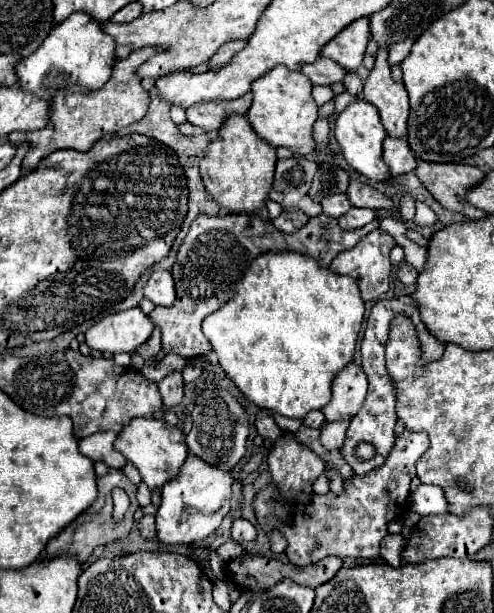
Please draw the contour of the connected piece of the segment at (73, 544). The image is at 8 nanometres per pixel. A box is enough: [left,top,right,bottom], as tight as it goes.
[45,470,140,564]

